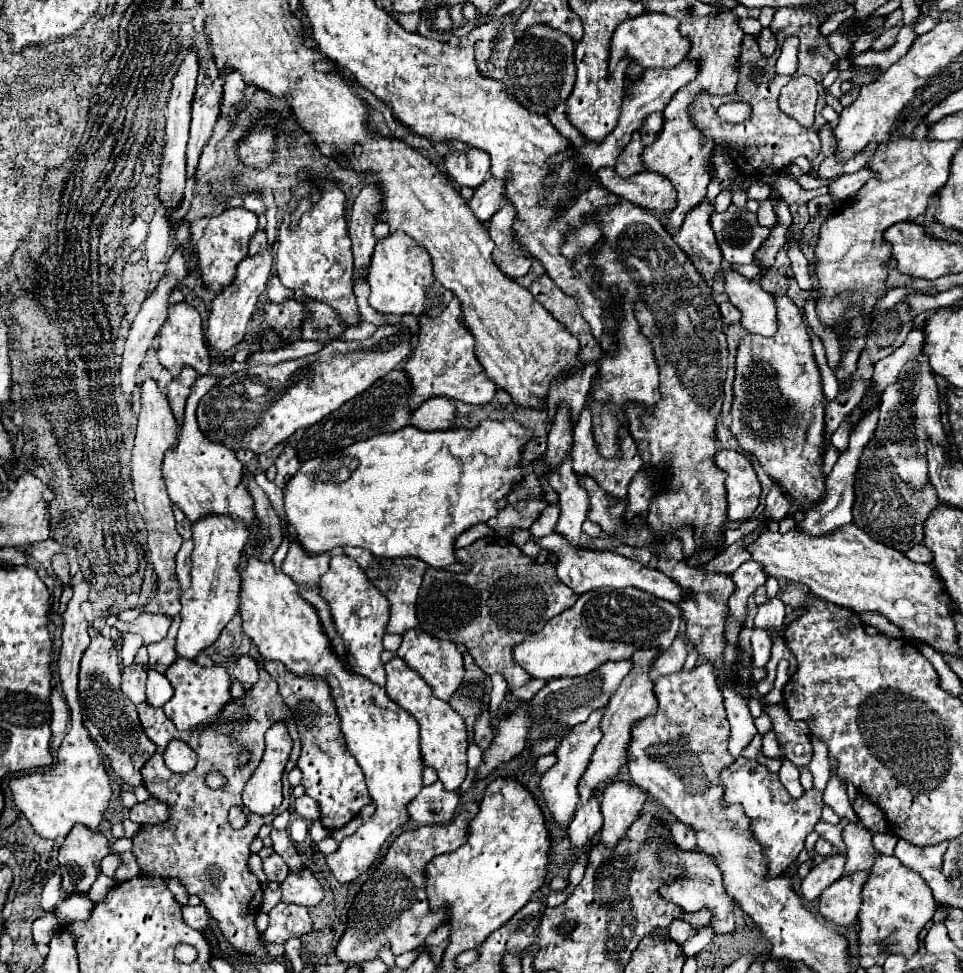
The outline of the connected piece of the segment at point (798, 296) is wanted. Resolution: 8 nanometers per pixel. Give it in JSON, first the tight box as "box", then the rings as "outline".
{"box":[760,242,816,312],"outline":[[[788,242],[786,246],[778,252],[776,264],[764,274],[764,278],[760,280],[760,286],[766,288],[770,294],[774,296],[788,296],[792,298],[794,304],[798,304],[798,308],[804,312],[804,302],[806,298],[816,298],[816,290],[814,292],[804,292],[796,286],[790,262],[786,258],[786,250],[788,250]]]}

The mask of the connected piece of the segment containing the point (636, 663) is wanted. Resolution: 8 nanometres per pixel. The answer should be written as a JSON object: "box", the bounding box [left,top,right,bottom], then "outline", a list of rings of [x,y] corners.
{"box":[578,648,658,804],"outline":[[[658,648],[640,650],[640,652],[632,654],[632,658],[630,658],[632,660],[632,672],[628,672],[628,676],[622,680],[620,688],[614,692],[614,696],[610,698],[610,702],[606,706],[606,712],[604,712],[604,718],[602,718],[602,726],[600,726],[602,732],[604,732],[604,736],[602,736],[600,744],[596,746],[596,752],[592,754],[592,760],[590,760],[584,776],[580,778],[580,784],[578,784],[578,792],[580,792],[582,804],[586,804],[592,798],[592,794],[596,792],[596,788],[598,788],[600,782],[616,778],[618,770],[626,764],[626,748],[628,748],[628,742],[630,742],[632,722],[638,720],[638,718],[648,716],[658,706],[656,696],[652,692],[654,684],[648,678],[648,670],[650,670],[656,654],[658,654]]]}

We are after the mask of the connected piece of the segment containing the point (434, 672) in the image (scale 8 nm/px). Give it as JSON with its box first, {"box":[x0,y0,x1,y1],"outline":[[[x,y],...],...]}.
{"box":[396,630,464,702],"outline":[[[408,630],[406,634],[402,634],[402,638],[402,646],[396,654],[406,662],[410,670],[416,670],[426,680],[426,684],[434,690],[436,698],[448,702],[464,680],[464,660],[458,646],[450,640],[436,640],[434,636],[428,636],[422,630]]]}

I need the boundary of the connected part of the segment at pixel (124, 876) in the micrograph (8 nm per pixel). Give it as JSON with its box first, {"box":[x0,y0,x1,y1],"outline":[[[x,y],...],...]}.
{"box":[116,852,140,880],"outline":[[[124,852],[124,854],[120,854],[120,858],[122,858],[122,864],[116,870],[118,880],[130,880],[130,878],[140,876],[140,866],[138,866],[138,862],[136,862],[132,852]]]}

